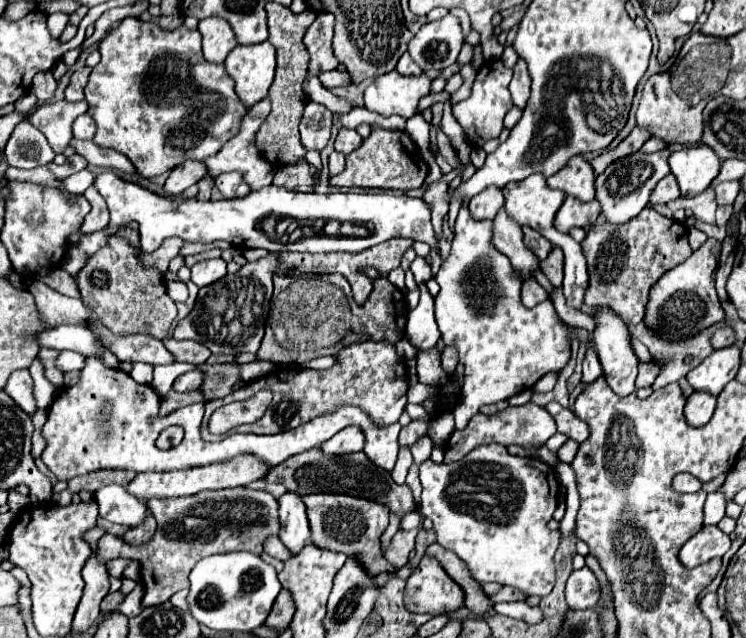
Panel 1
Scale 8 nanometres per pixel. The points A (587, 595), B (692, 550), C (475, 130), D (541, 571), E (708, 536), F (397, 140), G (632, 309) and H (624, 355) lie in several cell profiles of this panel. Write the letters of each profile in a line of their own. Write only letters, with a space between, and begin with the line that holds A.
A
B E
C
D
F
G
H

